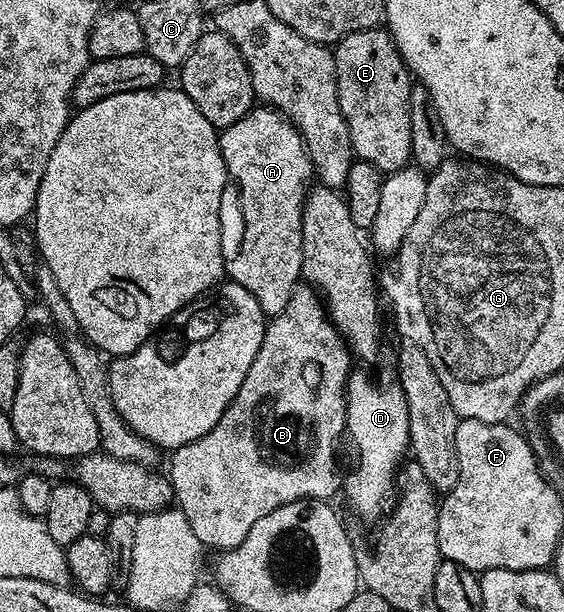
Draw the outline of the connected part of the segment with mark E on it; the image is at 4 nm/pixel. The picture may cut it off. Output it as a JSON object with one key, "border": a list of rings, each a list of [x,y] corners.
{"border":[[[387,28],[363,29],[346,35],[334,46],[338,103],[350,131],[353,154],[374,163],[387,175],[412,161],[410,139],[410,95],[413,78],[396,49]]]}

